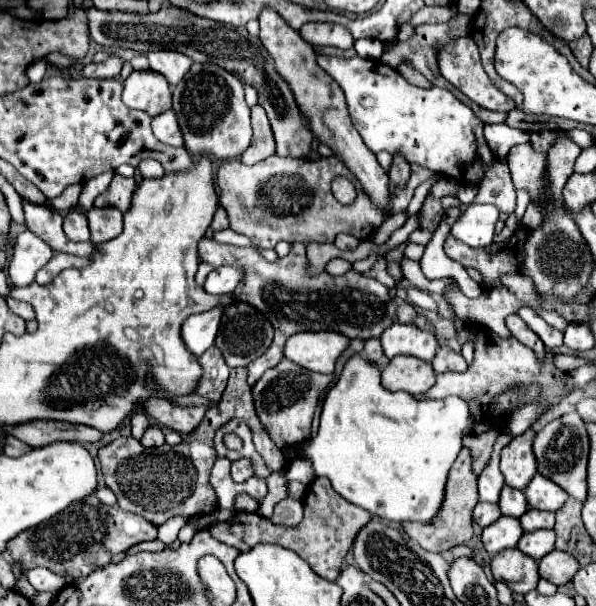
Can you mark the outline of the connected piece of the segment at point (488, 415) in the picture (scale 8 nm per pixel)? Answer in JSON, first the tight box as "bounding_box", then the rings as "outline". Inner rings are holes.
{"bounding_box":[417,333,569,435],"outline":[[[477,333],[475,335],[475,357],[473,357],[473,363],[469,365],[469,369],[465,373],[455,373],[455,371],[439,373],[437,375],[437,383],[427,393],[419,395],[417,399],[443,399],[443,397],[449,397],[449,395],[461,397],[463,401],[467,401],[469,413],[473,415],[471,417],[471,425],[465,431],[465,435],[481,435],[487,429],[505,427],[505,423],[509,421],[511,413],[517,411],[519,407],[527,405],[527,403],[547,403],[547,407],[553,407],[567,393],[569,393],[569,389],[567,389],[567,373],[555,367],[551,351],[547,351],[545,359],[539,363],[535,351],[531,347],[519,343],[515,337],[501,339],[501,337]],[[533,383],[541,387],[539,399],[535,399],[535,401],[523,401],[515,409],[505,411],[505,413],[495,413],[493,411],[493,403],[497,401],[497,397],[501,393],[505,393],[509,389],[527,389]]]}

